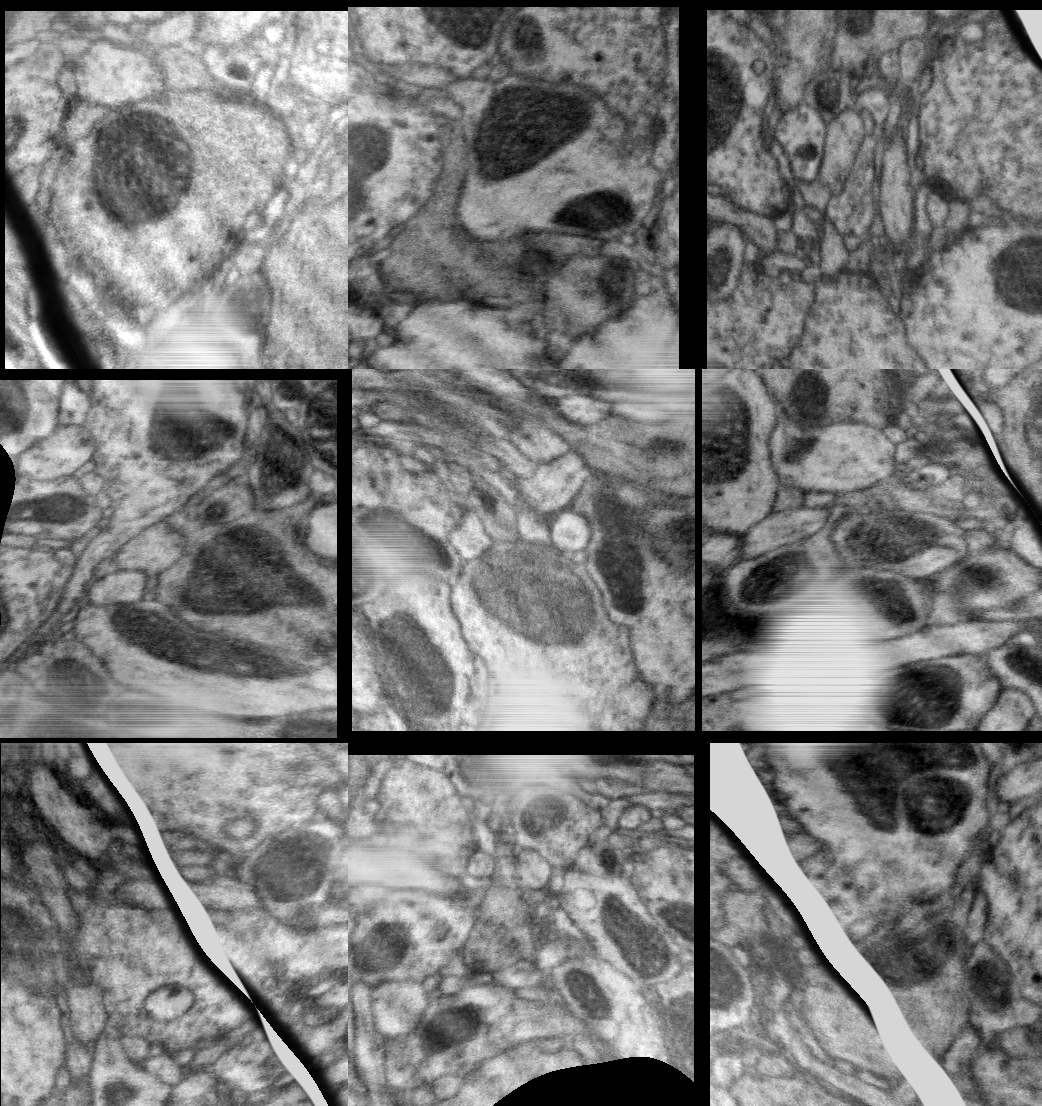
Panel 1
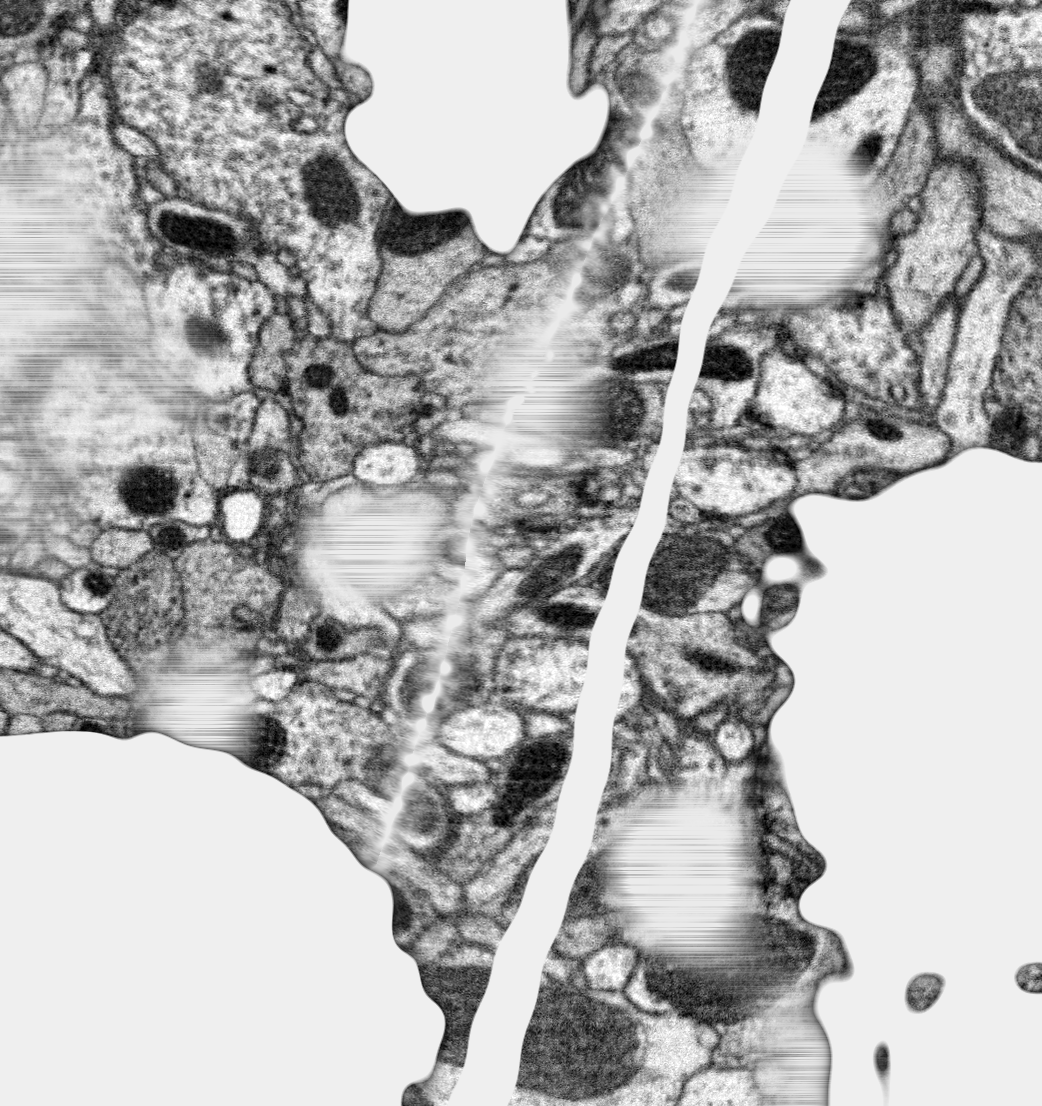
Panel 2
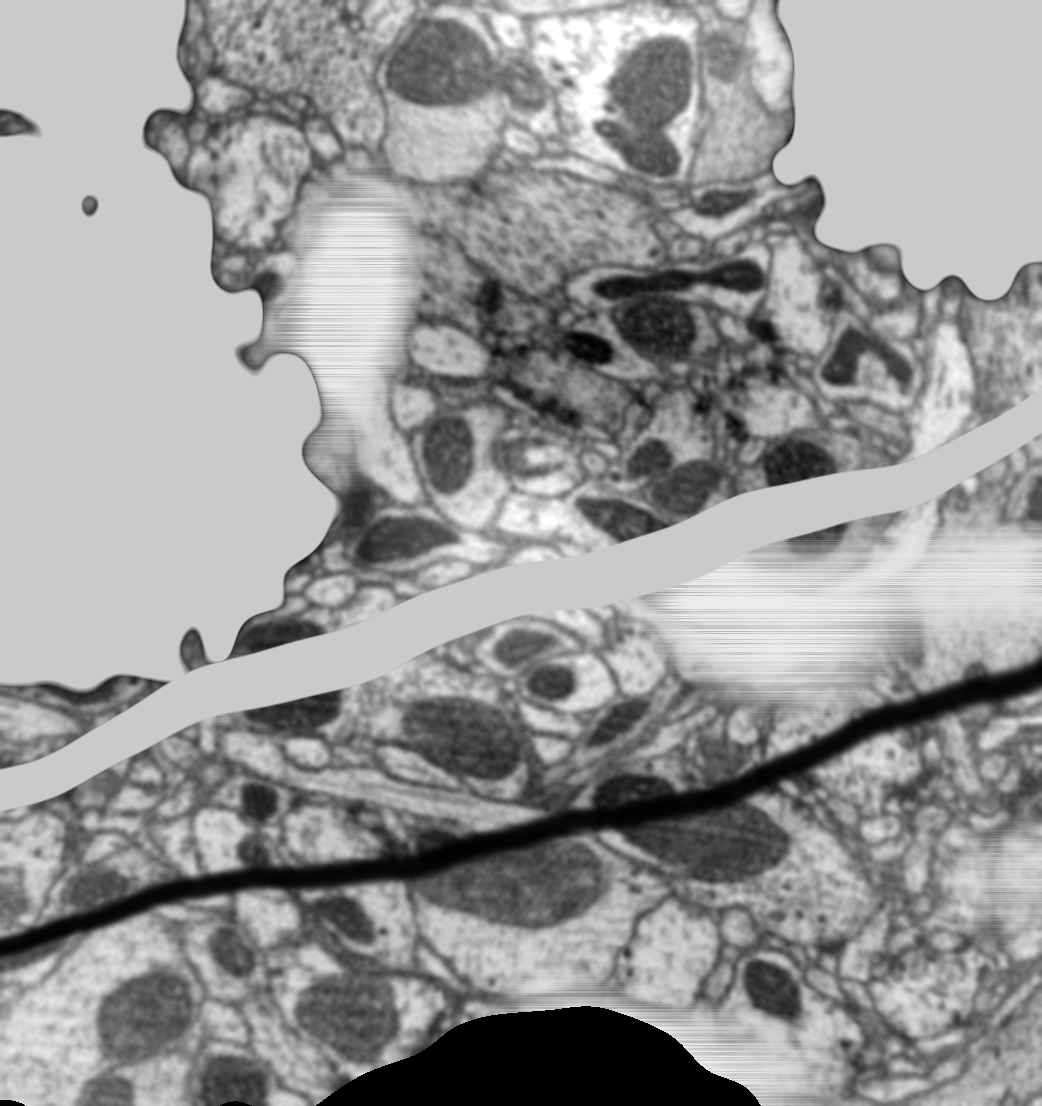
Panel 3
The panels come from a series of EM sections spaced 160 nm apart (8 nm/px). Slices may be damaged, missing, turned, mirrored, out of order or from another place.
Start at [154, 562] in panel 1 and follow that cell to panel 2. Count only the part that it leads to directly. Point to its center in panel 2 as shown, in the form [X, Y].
[119, 549]

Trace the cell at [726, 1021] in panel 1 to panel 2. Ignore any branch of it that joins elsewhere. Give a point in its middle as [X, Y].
[204, 327]

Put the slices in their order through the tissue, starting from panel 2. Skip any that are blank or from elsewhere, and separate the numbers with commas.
2, 3, 1

